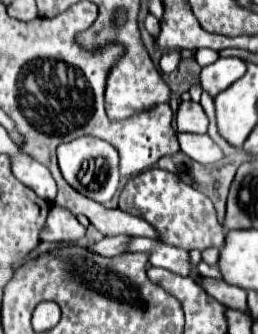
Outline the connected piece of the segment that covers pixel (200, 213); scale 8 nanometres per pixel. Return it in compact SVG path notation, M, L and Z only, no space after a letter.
M151 168L129 178L119 194L119 210L147 220L159 232L159 242L167 242L169 246L191 251L193 248L221 248L225 244L225 232L217 222L211 200L193 186L181 182L177 174L161 168Z

